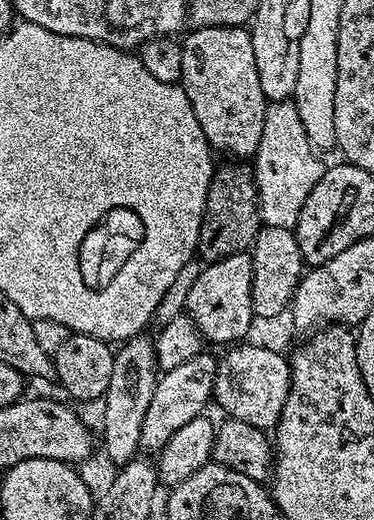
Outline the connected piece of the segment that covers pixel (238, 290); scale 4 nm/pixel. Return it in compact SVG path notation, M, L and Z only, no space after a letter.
M239 251L222 261L201 266L194 285L190 285L184 302L186 314L198 325L201 336L212 343L235 344L254 322L251 303L251 287L254 269L248 251Z

